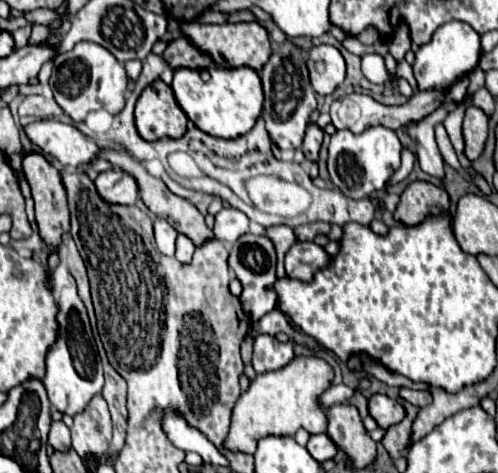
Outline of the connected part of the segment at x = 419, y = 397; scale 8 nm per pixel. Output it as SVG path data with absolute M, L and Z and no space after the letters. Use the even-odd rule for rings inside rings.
M399 389L399 397L415 407L425 407L431 403L429 391L413 391L413 389Z

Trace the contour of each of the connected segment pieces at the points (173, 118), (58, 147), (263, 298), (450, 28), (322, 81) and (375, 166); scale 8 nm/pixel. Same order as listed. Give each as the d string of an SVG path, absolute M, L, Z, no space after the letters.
M155 79L137 99L135 123L145 141L157 141L163 137L181 137L187 129L187 115L175 101L171 87Z
M43 119L25 125L29 139L51 157L71 169L81 169L81 165L89 165L101 151L89 137L85 137L77 127L65 125L53 119Z
M243 235L239 237L233 247L231 247L231 253L229 253L229 267L235 271L237 279L241 281L243 285L243 293L241 293L241 303L243 303L243 309L245 313L257 321L261 319L265 313L273 311L275 309L275 301L277 301L277 295L273 291L273 283L275 283L275 249L273 249L273 243L265 237L265 235Z
M455 19L441 25L435 31L433 39L427 45L421 45L419 51L415 53L413 73L415 73L415 79L419 83L419 89L427 91L427 89L451 87L459 77L471 73L477 67L479 51L481 51L479 35L477 35L477 31L473 31L473 27L469 27L467 23L455 21Z
M317 45L307 59L309 81L319 95L331 95L345 79L345 59L331 45Z
M377 125L365 129L359 135L351 131L337 131L335 135L331 135L327 169L333 185L339 187L341 193L351 199L363 199L375 191L385 189L385 183L399 169L399 165L401 165L401 143L393 129Z

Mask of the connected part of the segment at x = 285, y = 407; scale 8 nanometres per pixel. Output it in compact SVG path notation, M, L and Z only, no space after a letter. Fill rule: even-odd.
M295 357L289 365L277 369L277 371L261 373L255 379L251 379L249 389L245 393L241 393L241 397L237 399L237 403L233 407L231 427L229 427L229 435L223 443L223 447L233 453L255 453L257 441L267 435L295 435L299 431L299 427L313 433L313 375L319 375L319 395L331 387L333 369L319 357Z

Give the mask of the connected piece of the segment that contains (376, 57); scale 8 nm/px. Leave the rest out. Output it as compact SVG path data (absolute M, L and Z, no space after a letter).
M365 53L361 57L363 75L371 83L387 83L387 69L385 69L385 57L379 53Z

